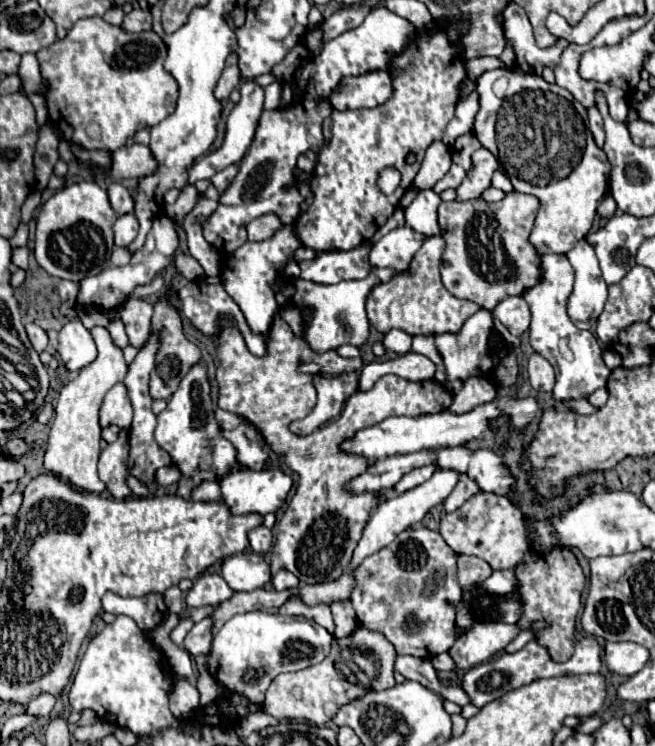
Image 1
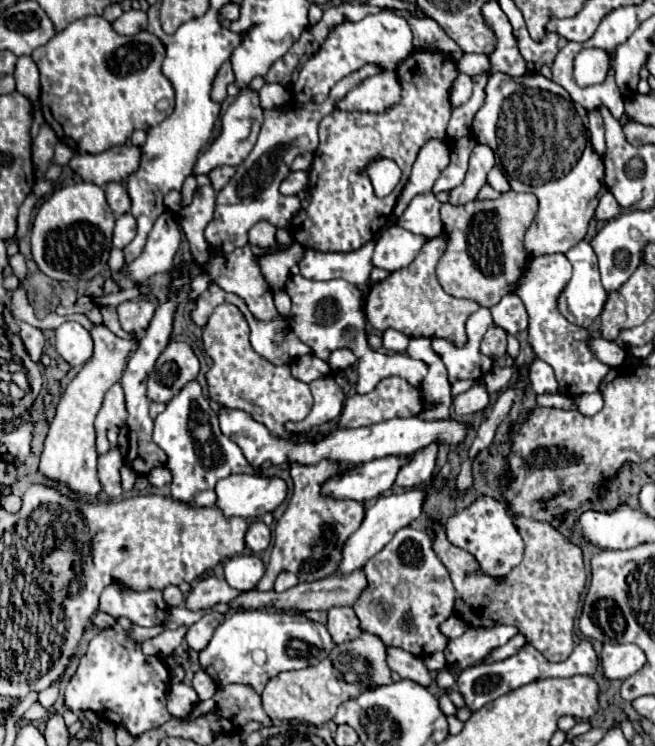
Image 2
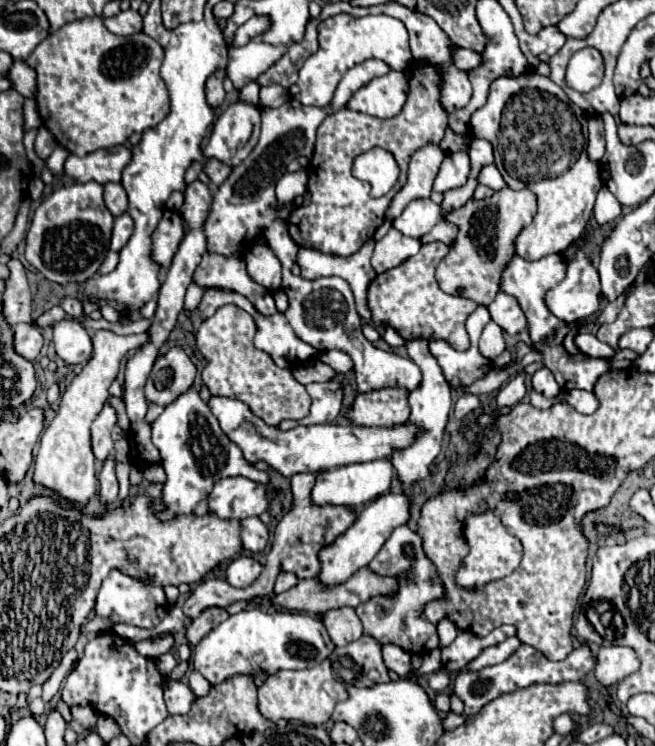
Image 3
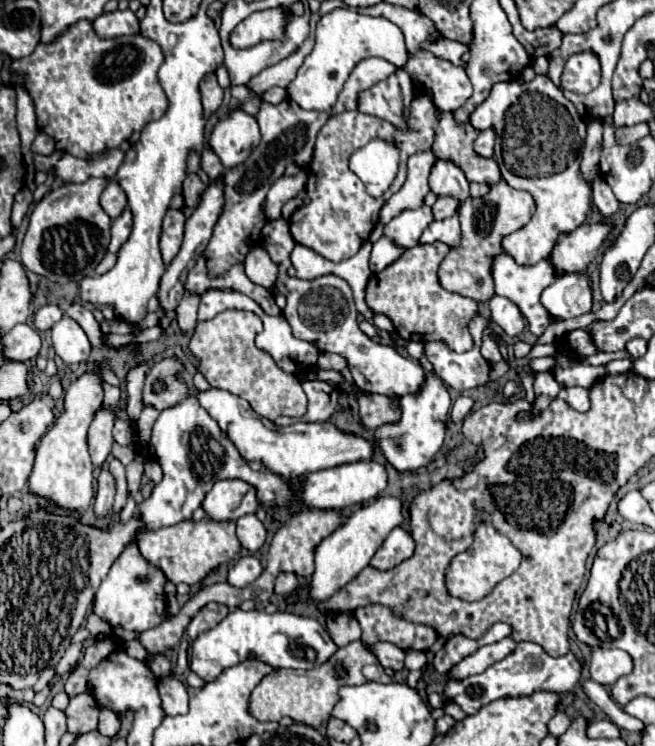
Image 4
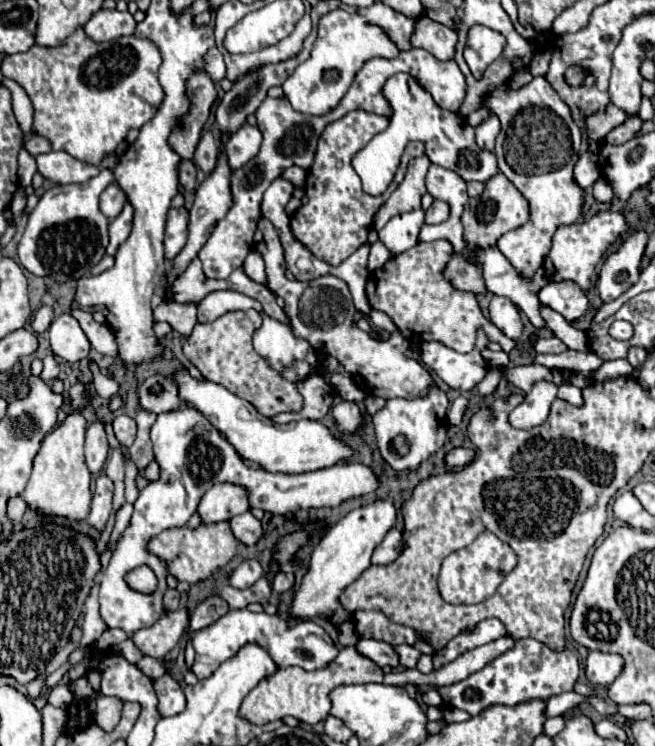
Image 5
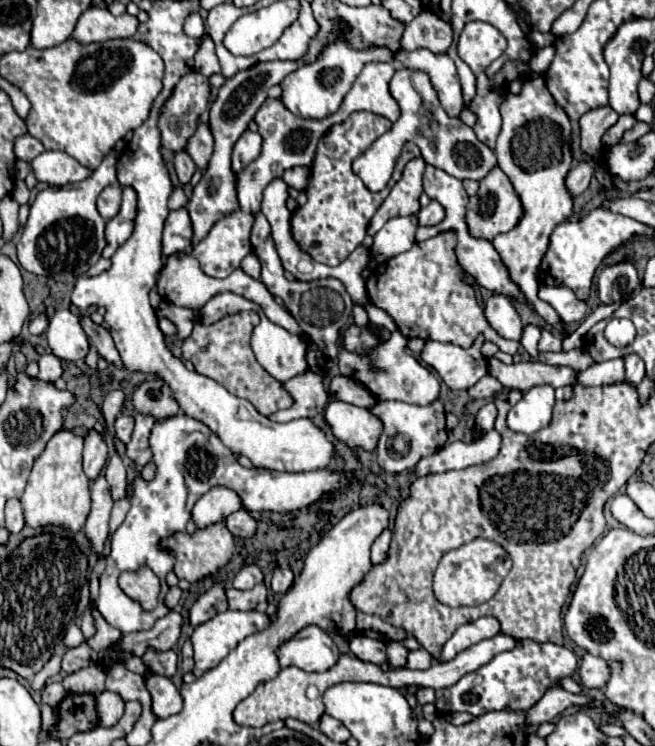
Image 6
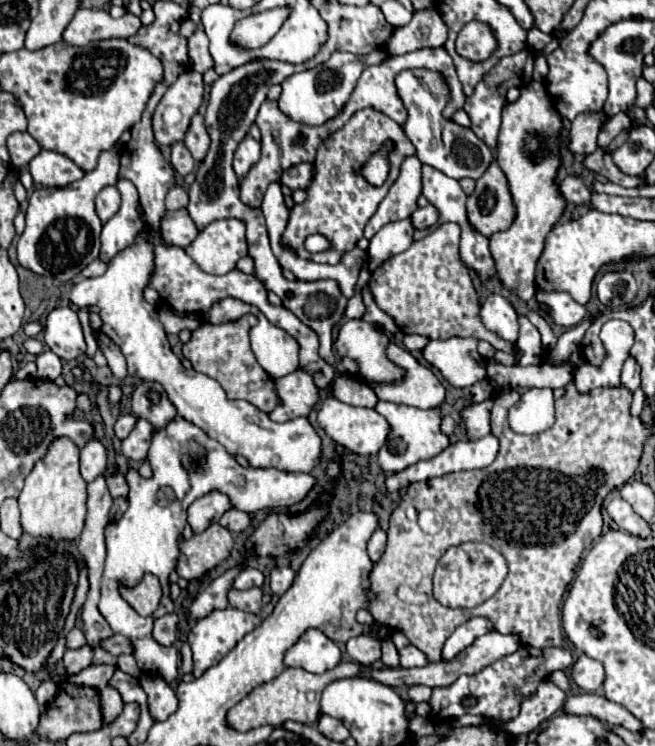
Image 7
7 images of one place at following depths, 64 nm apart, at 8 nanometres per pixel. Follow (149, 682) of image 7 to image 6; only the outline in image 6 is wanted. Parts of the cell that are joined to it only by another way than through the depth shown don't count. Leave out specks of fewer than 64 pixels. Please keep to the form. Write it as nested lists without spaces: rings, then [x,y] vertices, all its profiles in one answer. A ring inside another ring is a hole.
[[[146,676],[146,686],[152,694],[152,710],[158,718],[168,718],[184,706],[184,700],[180,696],[180,690],[174,686],[174,682],[168,676]]]

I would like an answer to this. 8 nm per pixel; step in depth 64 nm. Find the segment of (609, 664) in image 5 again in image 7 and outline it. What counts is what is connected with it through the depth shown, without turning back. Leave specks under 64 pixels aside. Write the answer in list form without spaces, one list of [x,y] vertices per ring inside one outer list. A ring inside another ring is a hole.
[[[584,654],[572,666],[572,680],[588,692],[596,692],[604,684],[604,666],[598,660],[592,660]]]

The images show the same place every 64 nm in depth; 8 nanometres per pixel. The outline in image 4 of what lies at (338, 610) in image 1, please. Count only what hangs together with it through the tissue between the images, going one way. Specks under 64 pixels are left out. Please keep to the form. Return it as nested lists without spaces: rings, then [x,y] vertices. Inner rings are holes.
[[[330,612],[326,616],[326,628],[336,646],[346,646],[360,638],[360,624],[352,612]]]

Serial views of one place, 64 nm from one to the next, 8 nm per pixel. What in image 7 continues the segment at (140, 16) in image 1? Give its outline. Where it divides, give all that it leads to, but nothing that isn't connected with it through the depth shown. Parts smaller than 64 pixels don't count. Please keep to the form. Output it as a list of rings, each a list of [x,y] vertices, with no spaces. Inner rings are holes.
[[[80,8],[64,32],[64,42],[72,46],[86,46],[88,42],[106,38],[130,38],[140,26],[140,18],[128,12],[122,18],[112,18],[104,10]]]

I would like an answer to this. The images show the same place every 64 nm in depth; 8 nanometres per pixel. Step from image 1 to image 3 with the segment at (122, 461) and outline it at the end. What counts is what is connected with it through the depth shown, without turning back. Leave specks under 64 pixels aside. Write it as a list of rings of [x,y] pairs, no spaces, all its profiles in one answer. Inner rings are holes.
[[[108,456],[104,462],[102,462],[102,470],[98,474],[98,482],[100,482],[100,496],[106,504],[112,504],[116,498],[118,498],[118,480],[116,480],[116,472],[114,472],[114,466],[116,466],[116,458],[114,456]]]

